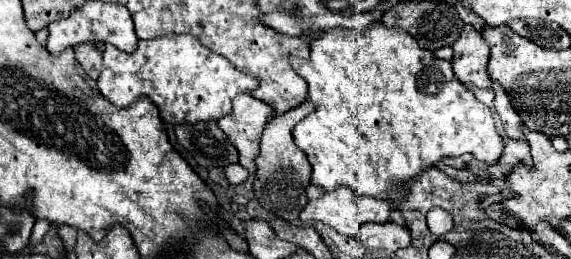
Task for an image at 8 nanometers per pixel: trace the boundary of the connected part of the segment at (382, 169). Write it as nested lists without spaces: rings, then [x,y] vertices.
[[[371,23],[371,27],[367,31],[363,31],[363,33],[347,31],[347,29],[341,29],[341,27],[339,29],[327,29],[327,31],[321,33],[319,39],[311,41],[311,59],[305,61],[305,59],[291,57],[291,65],[297,71],[297,75],[307,81],[307,85],[309,85],[309,101],[315,103],[313,115],[307,115],[305,119],[301,119],[299,125],[295,125],[293,139],[295,139],[295,145],[301,151],[305,151],[305,155],[307,155],[307,159],[311,163],[311,169],[313,169],[311,183],[319,185],[325,191],[333,191],[333,189],[337,189],[341,185],[347,185],[357,195],[371,195],[371,197],[383,199],[383,201],[387,201],[391,205],[393,203],[399,205],[399,203],[403,203],[407,199],[407,183],[413,181],[415,177],[419,177],[425,169],[435,167],[441,159],[459,157],[459,155],[471,153],[475,159],[481,159],[483,163],[493,165],[493,163],[497,163],[497,159],[503,153],[503,137],[495,129],[495,121],[493,121],[491,109],[487,105],[483,105],[481,101],[477,101],[475,95],[469,89],[465,89],[463,83],[459,83],[455,79],[449,61],[435,59],[433,53],[419,49],[415,39],[411,39],[411,35],[407,35],[407,31],[391,31],[389,27],[383,27],[381,23]]]

